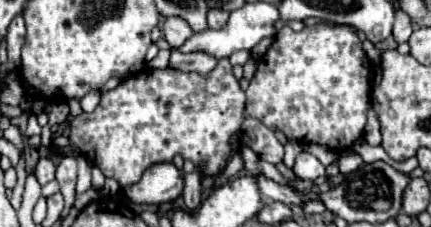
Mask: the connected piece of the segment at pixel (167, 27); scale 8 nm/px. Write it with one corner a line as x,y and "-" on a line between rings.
168,16
164,20
162,32
164,32
164,38
168,40
168,44
172,48
180,48
186,42
186,38
190,38
192,28
188,26
188,22
184,18
180,18
180,16

